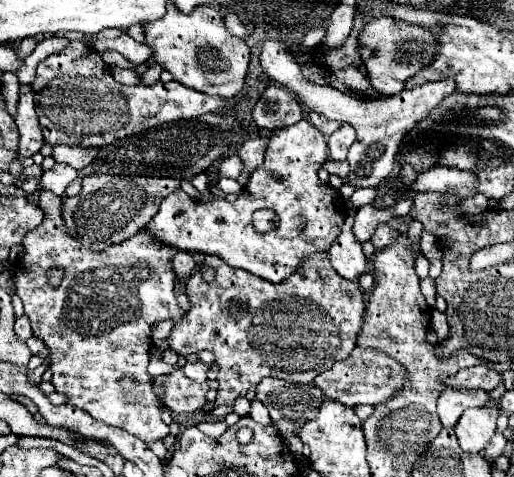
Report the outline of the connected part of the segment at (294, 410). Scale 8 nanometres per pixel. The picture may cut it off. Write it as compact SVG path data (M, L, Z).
M267 377L257 385L257 397L269 409L273 423L287 433L287 439L293 437L295 427L317 417L321 401L327 401L317 385L293 385L275 377Z

